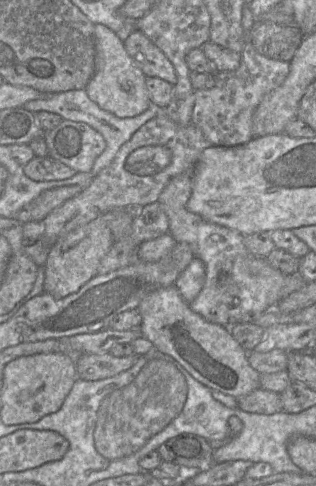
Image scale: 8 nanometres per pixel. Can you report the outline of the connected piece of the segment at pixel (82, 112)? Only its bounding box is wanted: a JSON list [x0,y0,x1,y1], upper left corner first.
[22,89,161,179]

